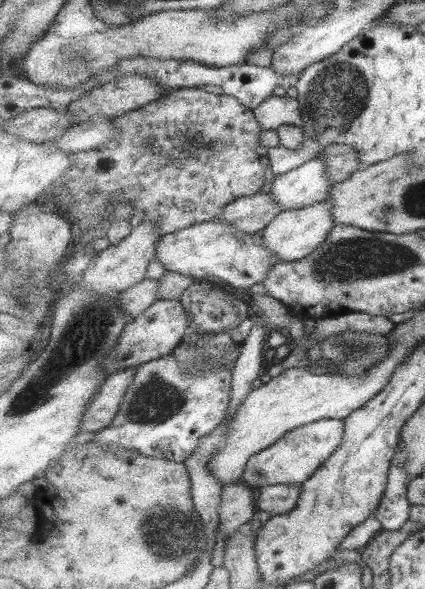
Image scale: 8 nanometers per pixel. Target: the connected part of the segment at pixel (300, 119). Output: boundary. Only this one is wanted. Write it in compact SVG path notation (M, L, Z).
M272 96L255 113L265 130L279 131L285 124L295 124L305 129L304 113L298 98Z

